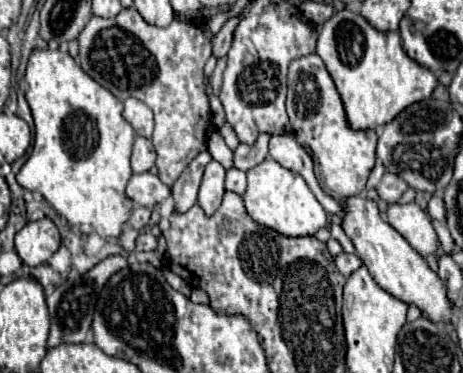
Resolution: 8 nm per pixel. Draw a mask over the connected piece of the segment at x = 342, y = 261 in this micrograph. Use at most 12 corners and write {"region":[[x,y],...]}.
{"region":[[338,254],[336,268],[348,278],[362,266],[356,254]]}

